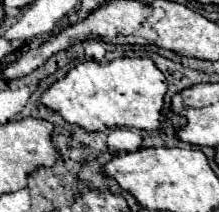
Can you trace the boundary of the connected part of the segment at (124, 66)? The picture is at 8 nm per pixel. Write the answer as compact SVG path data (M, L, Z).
M115 59L109 65L95 61L79 63L63 79L55 81L39 97L39 105L45 105L59 113L67 123L85 131L105 131L113 127L133 127L141 131L153 131L161 125L161 105L167 91L167 79L155 67L151 59Z

